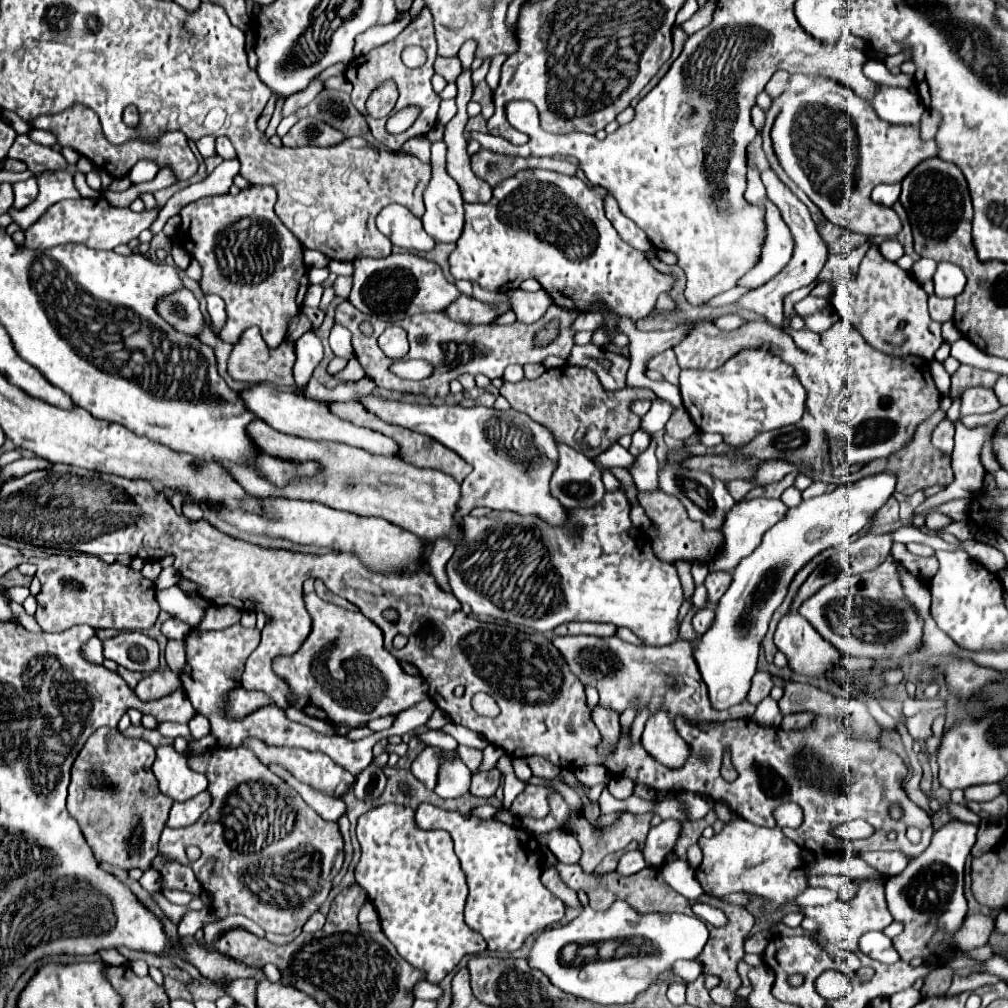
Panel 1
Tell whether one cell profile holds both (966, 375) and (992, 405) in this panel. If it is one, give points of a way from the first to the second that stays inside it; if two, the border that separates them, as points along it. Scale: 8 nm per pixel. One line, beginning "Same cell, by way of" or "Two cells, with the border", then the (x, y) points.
Two cells, with the border (960, 399), (962, 397), (962, 394), (968, 388), (971, 387), (981, 386), (991, 388), (993, 390)

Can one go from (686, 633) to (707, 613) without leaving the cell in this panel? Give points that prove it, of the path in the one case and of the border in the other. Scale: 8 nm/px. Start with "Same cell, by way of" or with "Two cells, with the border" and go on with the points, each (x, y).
Two cells, with the border (699, 608), (697, 609), (697, 613), (693, 615), (692, 623), (693, 629), (695, 629), (696, 634), (702, 634)

